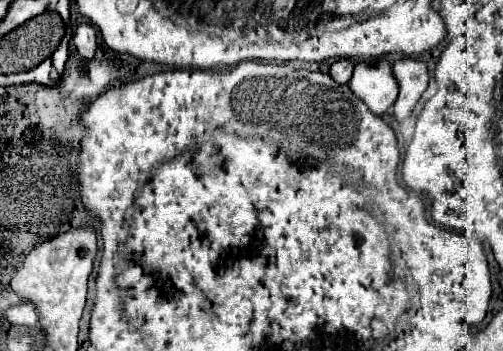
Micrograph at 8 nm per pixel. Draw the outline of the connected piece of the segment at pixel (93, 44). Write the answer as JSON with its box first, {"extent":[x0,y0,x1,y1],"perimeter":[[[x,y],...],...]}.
{"extent":[73,23,97,59],"perimeter":[[[87,23],[79,25],[77,31],[75,31],[73,41],[75,41],[75,47],[77,47],[81,57],[93,59],[95,49],[97,49],[97,35],[95,35],[95,29],[91,25],[87,25]]]}

